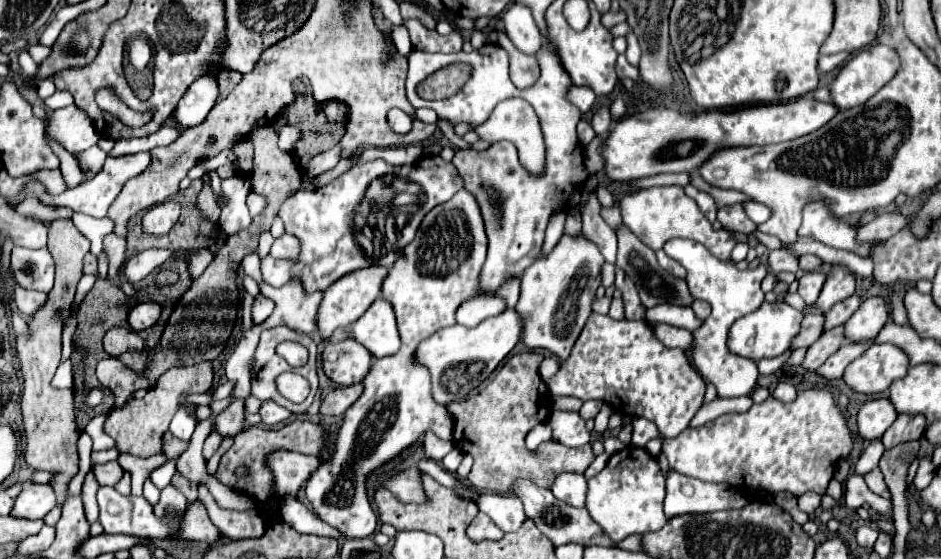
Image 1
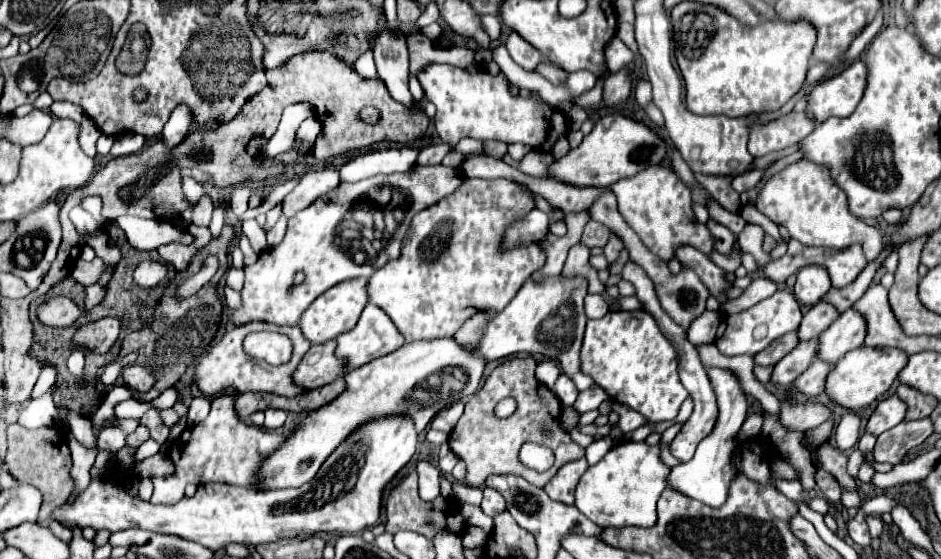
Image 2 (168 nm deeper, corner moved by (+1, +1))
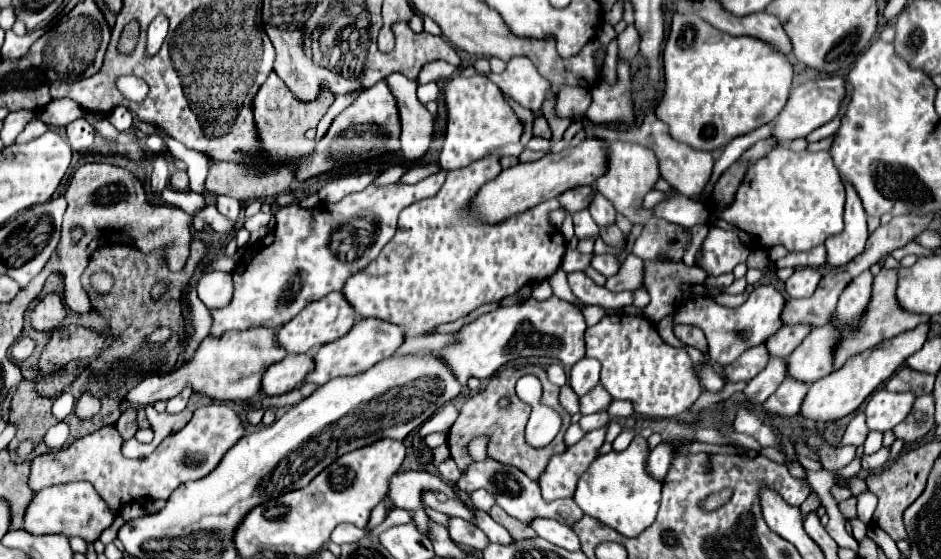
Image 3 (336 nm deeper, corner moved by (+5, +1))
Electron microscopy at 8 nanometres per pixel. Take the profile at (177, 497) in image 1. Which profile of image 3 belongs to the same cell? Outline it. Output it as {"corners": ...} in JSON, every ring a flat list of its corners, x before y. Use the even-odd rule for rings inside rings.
{"corners":[[224,404,202,406,194,412,192,420,180,430,162,440,162,444,146,458,130,460,120,452,122,438,114,428,96,430,84,438,78,438,70,448,60,452,46,452,32,460,30,488,42,490,46,486,64,484,72,480,92,482,96,492,112,506,112,510,120,510,124,504,132,502,132,498,162,498,168,500,170,494,184,482,200,480,208,476,224,458,224,454,246,434,242,420]]}

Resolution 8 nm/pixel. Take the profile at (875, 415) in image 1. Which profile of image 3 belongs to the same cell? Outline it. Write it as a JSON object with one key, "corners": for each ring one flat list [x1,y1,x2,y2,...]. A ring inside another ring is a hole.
{"corners":[[878,390,872,394,866,406,866,424,870,430,886,432,892,430,898,422,902,422,912,410,914,394,896,394,888,390]]}

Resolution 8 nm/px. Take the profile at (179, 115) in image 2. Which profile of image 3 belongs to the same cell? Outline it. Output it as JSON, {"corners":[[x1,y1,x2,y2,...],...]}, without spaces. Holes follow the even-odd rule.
{"corners":[[160,152,160,154,156,154,156,160,154,160,154,172,152,172,152,180,150,180,152,192,154,192,156,196,160,196,160,192,166,188,168,180,170,180,168,160,166,160,166,154]]}

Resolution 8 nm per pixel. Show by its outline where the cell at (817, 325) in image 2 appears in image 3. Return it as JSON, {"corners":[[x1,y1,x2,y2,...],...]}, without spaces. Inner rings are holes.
{"corners":[[788,324,788,326,782,326,768,342,768,352,770,356,790,356,792,350,810,334,812,326,808,324]]}

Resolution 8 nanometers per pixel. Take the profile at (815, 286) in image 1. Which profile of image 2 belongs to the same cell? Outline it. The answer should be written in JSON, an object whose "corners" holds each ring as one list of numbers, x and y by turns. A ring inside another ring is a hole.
{"corners":[[804,266,798,270,796,278,794,296,806,306,820,302,822,296,830,290,830,276,822,266]]}

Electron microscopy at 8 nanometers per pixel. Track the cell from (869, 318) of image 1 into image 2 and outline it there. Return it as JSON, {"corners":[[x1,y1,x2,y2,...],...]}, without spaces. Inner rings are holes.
{"corners":[[850,308,844,314,840,314,828,326,828,330,824,330,824,334,818,336,816,358,834,366,840,358,844,358,844,354,848,354,854,348,860,348,864,344,864,336,864,318]]}

